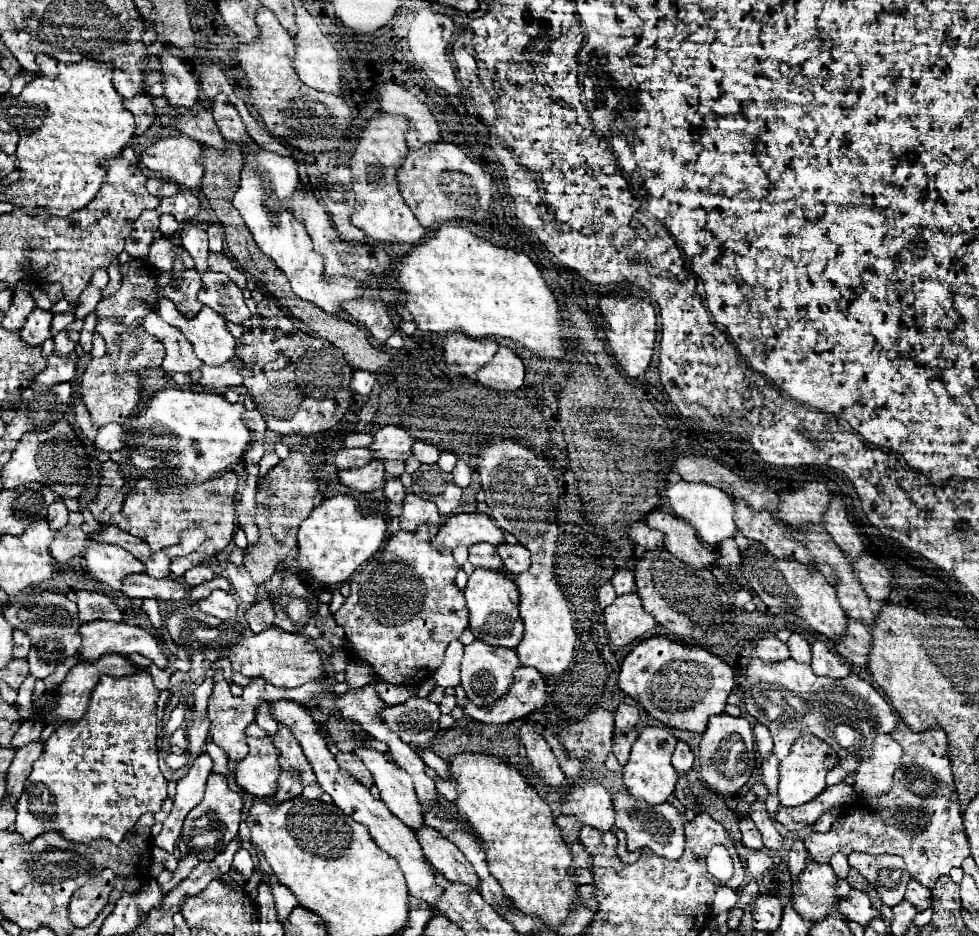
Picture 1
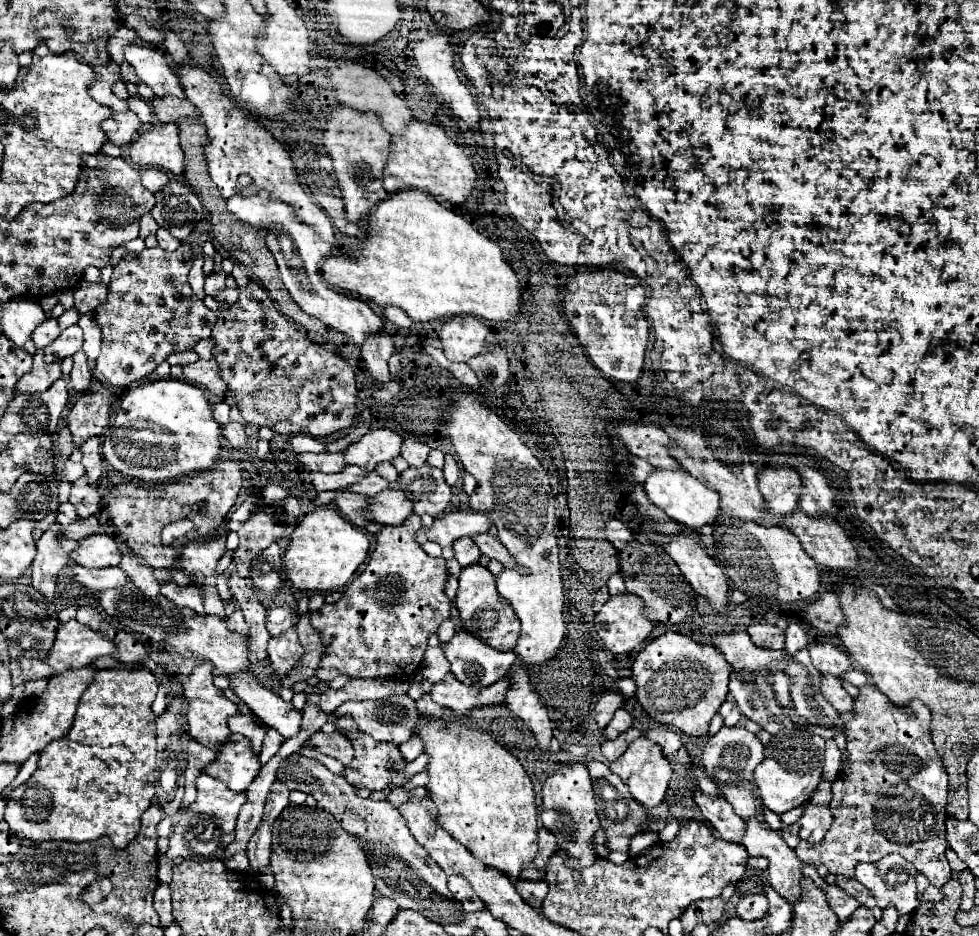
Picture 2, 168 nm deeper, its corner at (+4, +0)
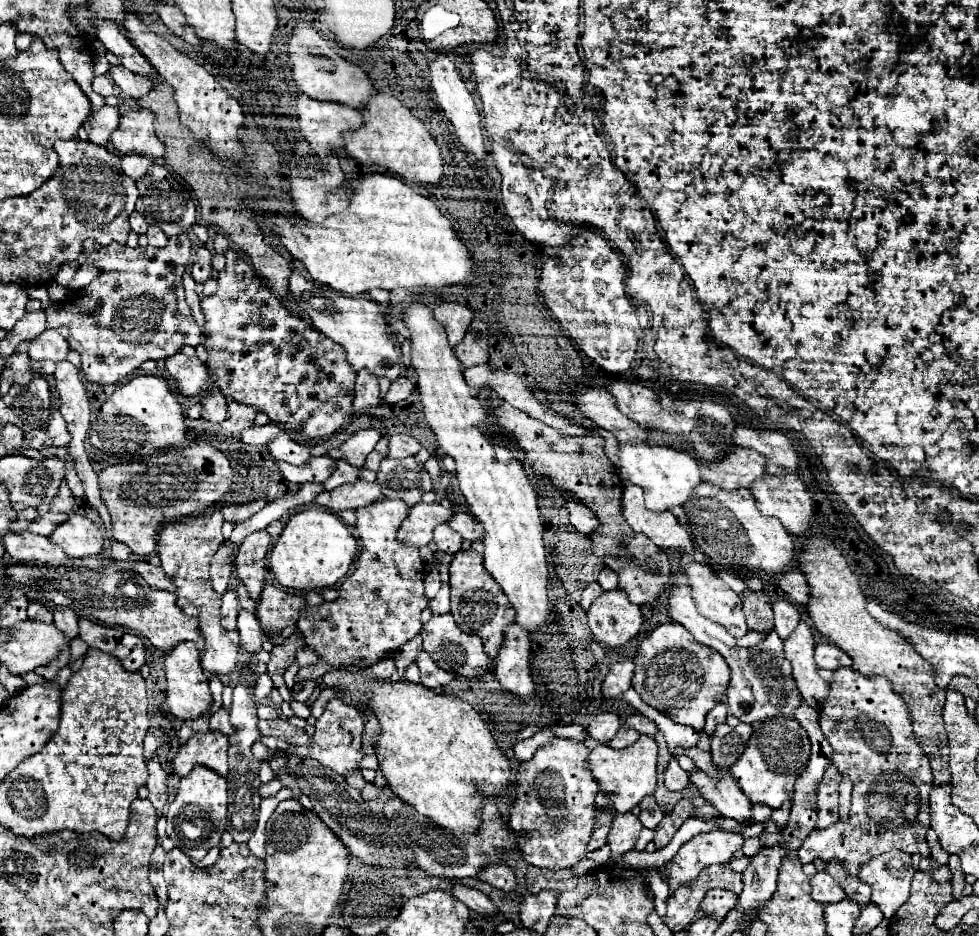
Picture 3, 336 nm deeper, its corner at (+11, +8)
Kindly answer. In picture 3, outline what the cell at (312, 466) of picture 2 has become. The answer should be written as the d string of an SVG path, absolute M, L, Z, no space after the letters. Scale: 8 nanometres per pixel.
M276 435L266 443L266 451L276 461L286 461L292 465L304 465L310 459L310 449L306 445L296 443L288 435Z

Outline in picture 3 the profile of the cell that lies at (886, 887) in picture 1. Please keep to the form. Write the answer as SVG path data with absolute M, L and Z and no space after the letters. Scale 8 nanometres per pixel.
M890 851L868 861L858 877L872 887L872 903L890 919L910 897L910 881L914 867L908 853Z

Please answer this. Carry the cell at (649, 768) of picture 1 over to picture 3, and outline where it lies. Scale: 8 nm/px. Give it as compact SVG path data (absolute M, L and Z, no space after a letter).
M640 735L640 739L626 749L612 749L608 745L596 745L588 759L586 767L592 771L598 787L604 795L612 797L612 805L618 813L628 813L634 805L638 805L646 795L652 795L656 789L656 741L648 735Z

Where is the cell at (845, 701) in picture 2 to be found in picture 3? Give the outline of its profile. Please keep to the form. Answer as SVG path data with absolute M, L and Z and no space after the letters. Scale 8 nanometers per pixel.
M800 621L792 631L792 637L784 641L784 655L792 665L792 677L802 699L812 709L820 711L822 701L828 695L828 683L816 673L818 667L814 663L814 637L804 621Z

